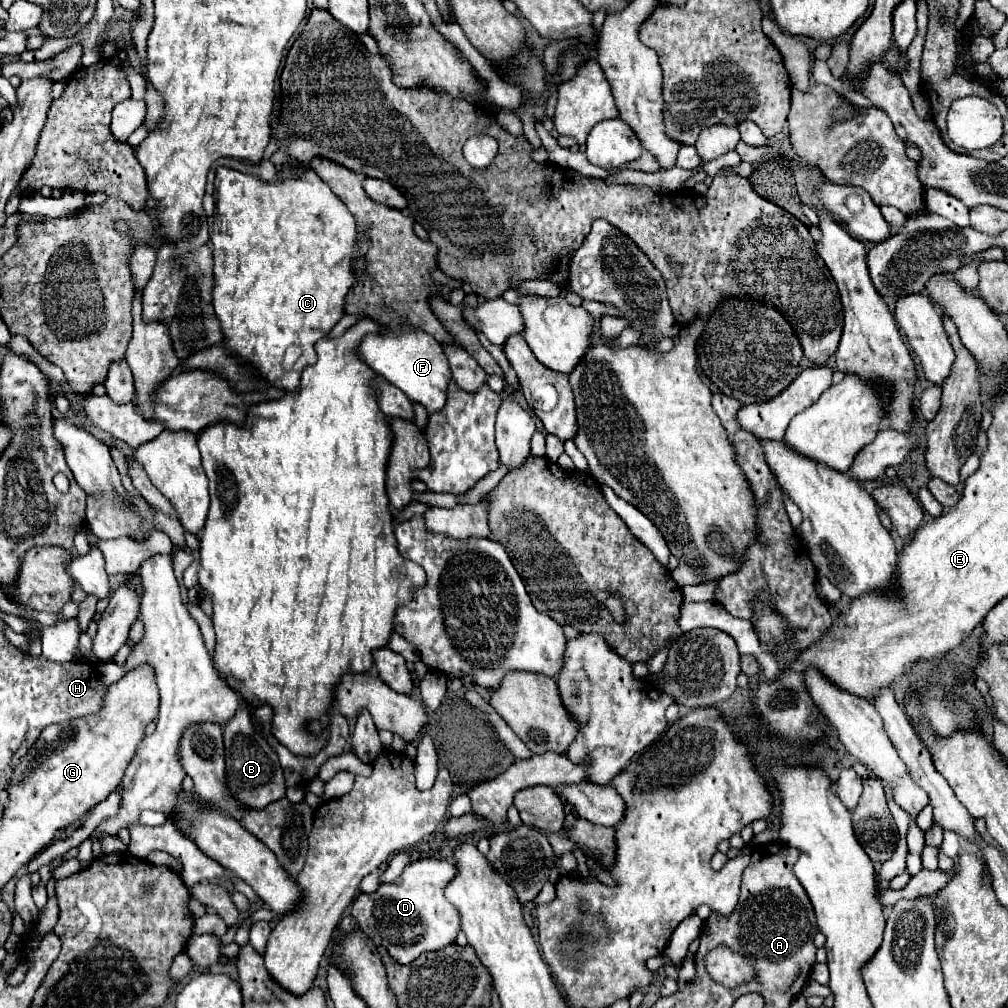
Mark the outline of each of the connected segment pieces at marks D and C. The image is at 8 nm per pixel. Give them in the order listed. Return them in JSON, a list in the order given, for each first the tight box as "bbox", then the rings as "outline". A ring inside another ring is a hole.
[{"bbox":[350,858,460,964],"outline":[[[422,858],[404,868],[392,884],[380,884],[374,894],[356,896],[350,906],[358,928],[376,944],[386,946],[390,956],[400,964],[410,964],[422,952],[438,950],[456,940],[460,932],[458,910],[444,898],[444,886],[454,878],[456,868],[446,860]]]},{"bbox":[210,164,370,390],"outline":[[[284,164],[274,182],[262,182],[256,176],[228,166],[216,170],[216,222],[210,232],[214,250],[214,310],[222,322],[226,344],[258,364],[262,376],[272,386],[296,390],[302,370],[316,360],[314,344],[324,338],[342,318],[344,296],[354,284],[356,254],[370,246],[368,234],[360,232],[354,214],[330,190],[330,186],[310,168]]]}]

